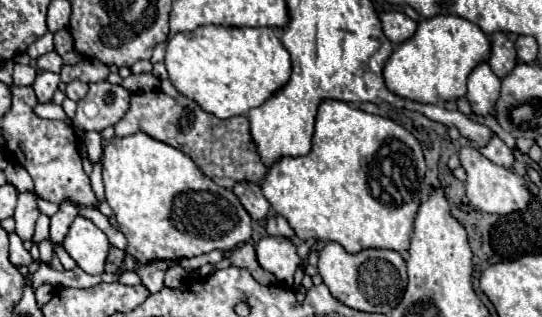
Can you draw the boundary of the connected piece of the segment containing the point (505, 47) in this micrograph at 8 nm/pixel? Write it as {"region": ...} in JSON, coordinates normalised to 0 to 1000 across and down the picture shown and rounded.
{"region":[[[917,101],[906,114],[906,177],[902,177],[902,208],[913,227],[913,240],[932,246],[943,233],[943,221],[954,202],[954,164],[946,132],[928,107]]]}

